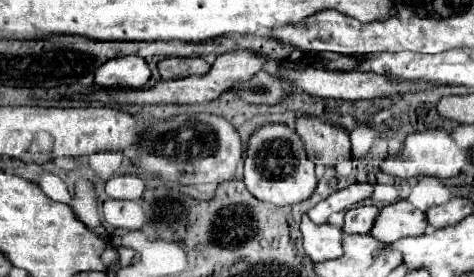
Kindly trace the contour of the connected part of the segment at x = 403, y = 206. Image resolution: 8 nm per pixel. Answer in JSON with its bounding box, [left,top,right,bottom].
[374,200,428,244]

